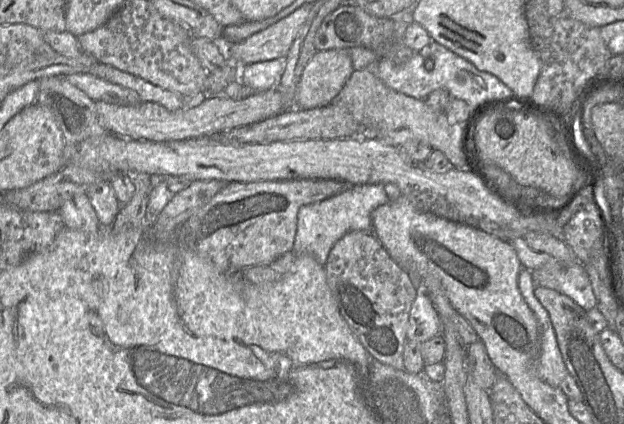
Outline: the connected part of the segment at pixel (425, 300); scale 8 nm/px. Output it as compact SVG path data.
M417 294L412 303L407 341L424 342L443 332L443 322L429 295Z

